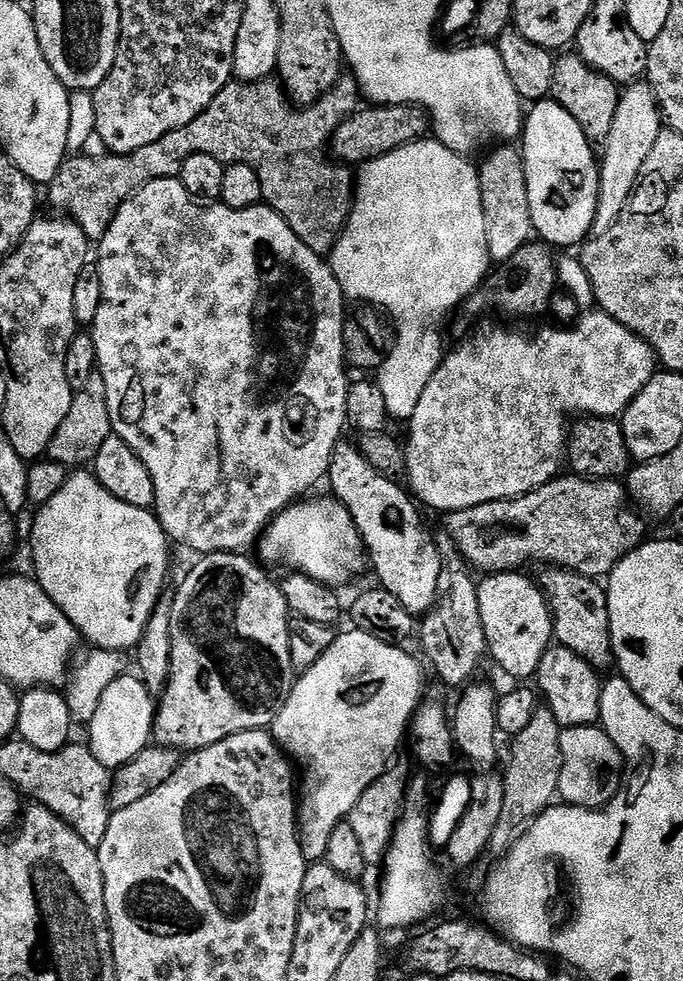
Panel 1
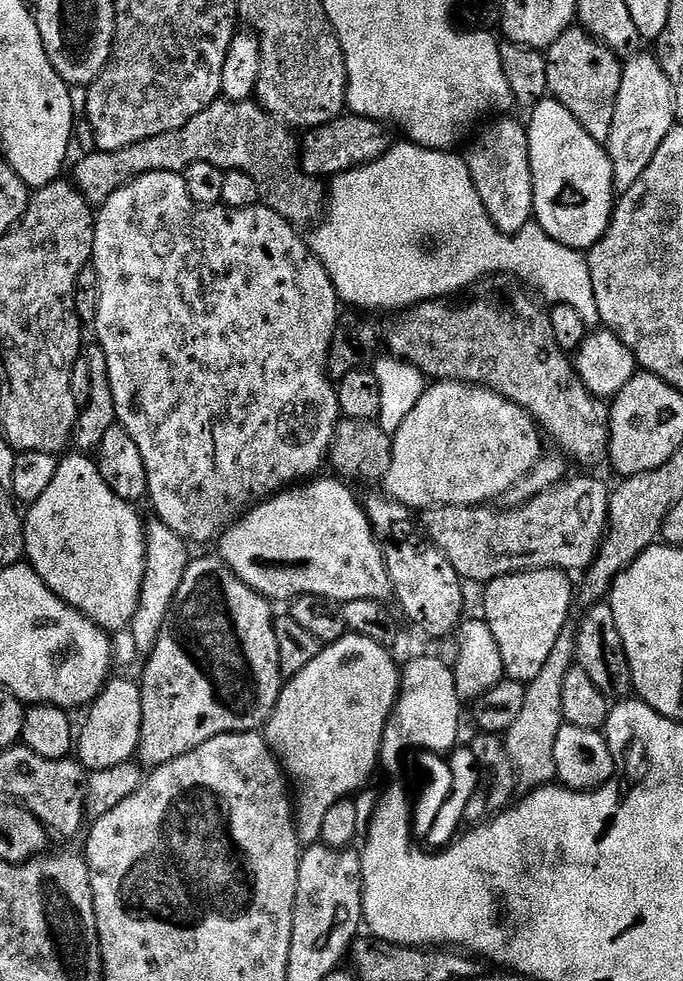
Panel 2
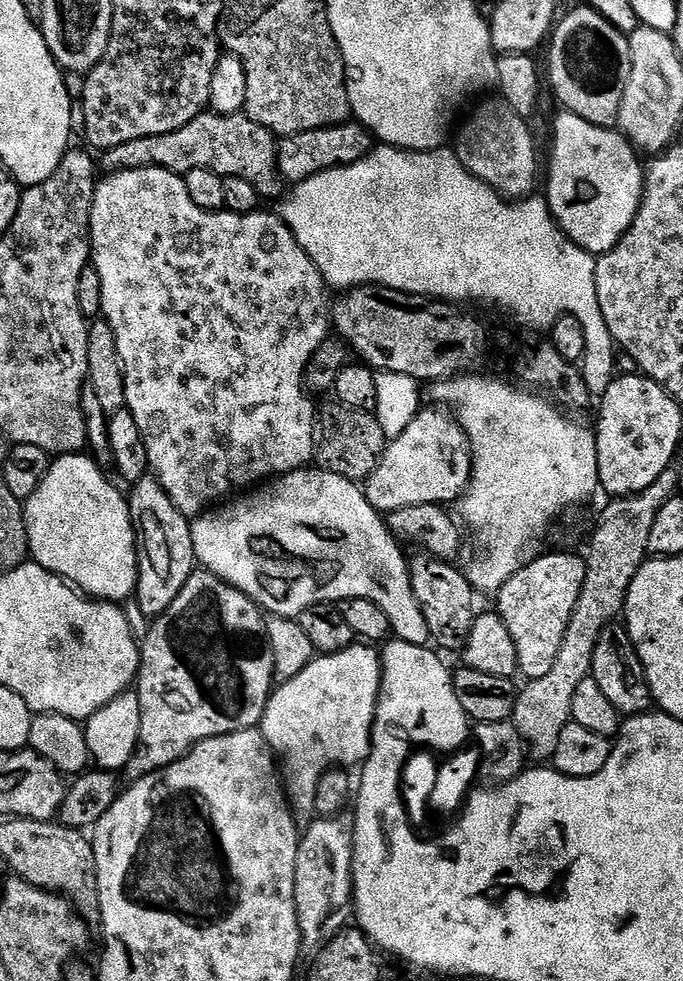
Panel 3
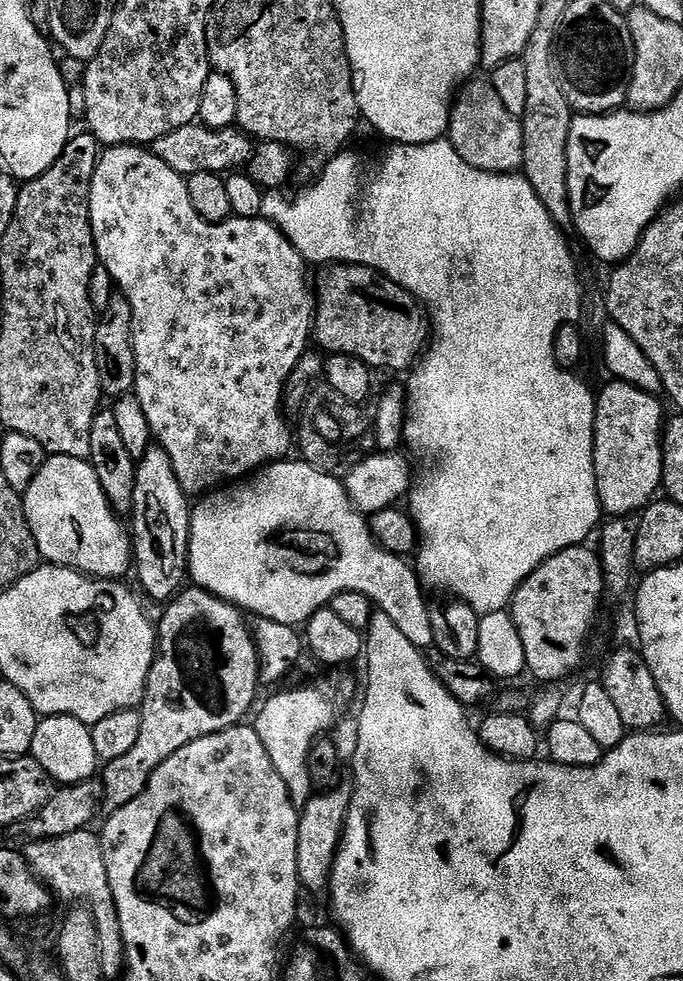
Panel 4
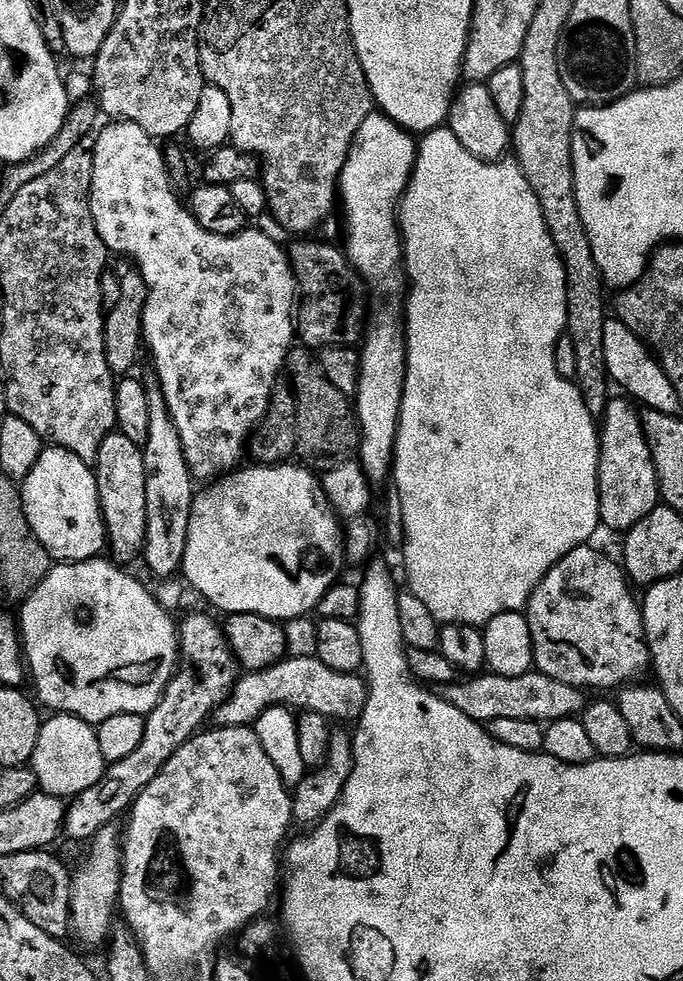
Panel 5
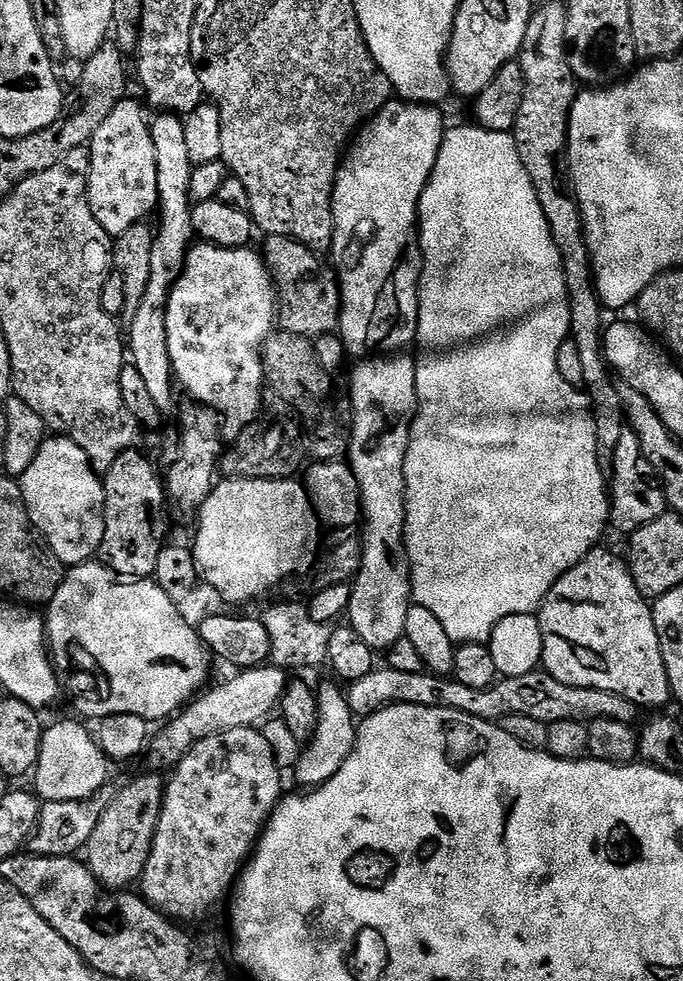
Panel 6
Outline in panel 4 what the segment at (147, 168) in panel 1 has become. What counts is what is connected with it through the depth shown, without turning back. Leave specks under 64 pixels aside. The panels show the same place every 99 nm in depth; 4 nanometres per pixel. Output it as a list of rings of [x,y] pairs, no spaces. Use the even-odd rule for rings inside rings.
[[[193,122],[166,134],[156,141],[154,151],[170,170],[174,170],[182,177],[193,176],[199,172],[214,172],[228,174],[233,170],[240,170],[252,159],[254,151],[253,137],[239,127],[206,128],[199,122]]]

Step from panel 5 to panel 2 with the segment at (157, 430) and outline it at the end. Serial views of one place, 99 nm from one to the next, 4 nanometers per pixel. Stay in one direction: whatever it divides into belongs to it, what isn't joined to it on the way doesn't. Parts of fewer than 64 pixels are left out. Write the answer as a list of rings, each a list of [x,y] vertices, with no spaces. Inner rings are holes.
[[[152,518],[147,521],[144,530],[144,545],[148,548],[148,562],[144,565],[144,585],[140,591],[138,610],[132,619],[130,631],[135,637],[141,657],[148,658],[151,652],[153,655],[157,651],[162,639],[162,626],[170,614],[170,606],[176,600],[178,586],[182,586],[182,578],[190,563],[190,544],[176,534],[166,522]]]

